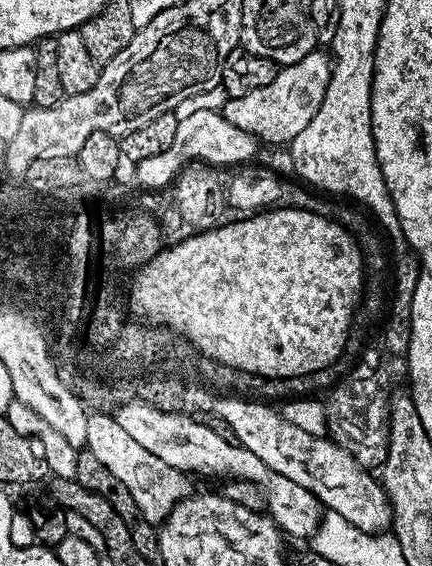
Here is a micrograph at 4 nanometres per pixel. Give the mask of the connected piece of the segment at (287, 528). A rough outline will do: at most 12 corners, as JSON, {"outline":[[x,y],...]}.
{"outline":[[143,401],[120,428],[180,471],[255,482],[283,535],[309,539],[324,507],[260,456],[185,413]]}

